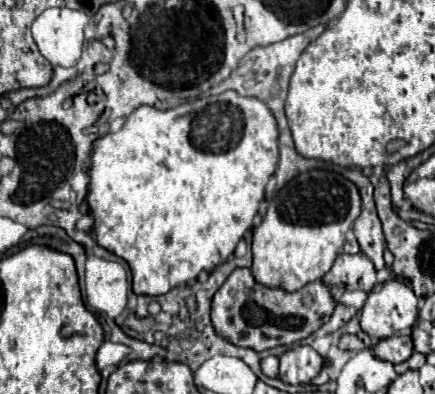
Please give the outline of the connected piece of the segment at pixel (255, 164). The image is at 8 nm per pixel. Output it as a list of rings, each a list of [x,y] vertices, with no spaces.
[[[226,90],[216,96],[188,100],[184,104],[180,104],[176,108],[168,108],[168,110],[140,106],[126,118],[124,126],[118,132],[110,132],[104,138],[98,138],[96,142],[92,142],[90,168],[88,168],[90,182],[88,182],[88,194],[86,194],[88,212],[94,218],[92,234],[102,248],[114,252],[118,258],[128,262],[132,280],[134,280],[134,294],[162,296],[162,294],[170,292],[172,288],[176,288],[178,284],[186,284],[188,280],[196,278],[200,272],[212,272],[218,264],[226,262],[226,258],[234,252],[236,244],[242,240],[242,236],[250,228],[250,224],[258,212],[258,206],[264,200],[264,186],[268,184],[270,176],[276,170],[276,162],[278,162],[276,118],[272,118],[272,110],[268,110],[268,106],[258,98],[246,98],[234,90]]]

